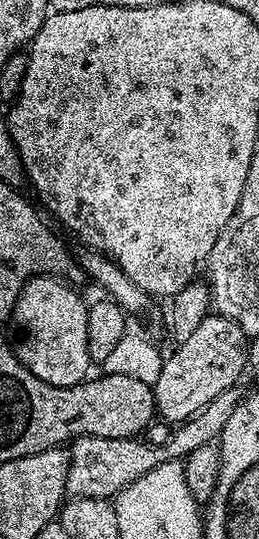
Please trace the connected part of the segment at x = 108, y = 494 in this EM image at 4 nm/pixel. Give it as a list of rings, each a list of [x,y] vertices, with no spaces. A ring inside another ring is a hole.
[[[232,387],[221,391],[213,403],[205,403],[201,411],[197,411],[187,421],[178,422],[172,428],[168,442],[163,446],[147,444],[143,439],[126,437],[125,439],[101,439],[100,437],[76,437],[70,442],[67,453],[67,474],[65,475],[66,496],[102,497],[114,499],[129,483],[133,483],[161,463],[186,459],[197,447],[218,442],[223,436],[225,423],[229,423],[229,415],[239,406],[241,393]]]

